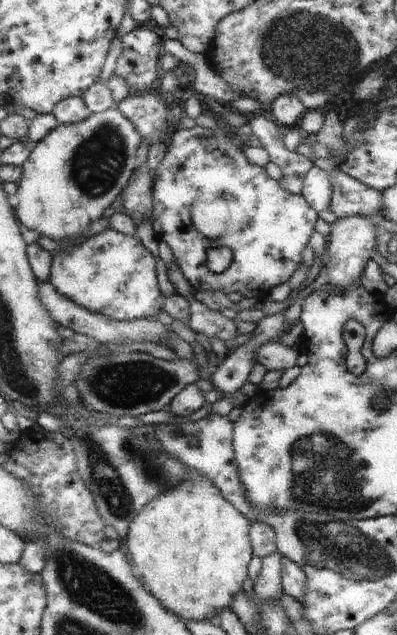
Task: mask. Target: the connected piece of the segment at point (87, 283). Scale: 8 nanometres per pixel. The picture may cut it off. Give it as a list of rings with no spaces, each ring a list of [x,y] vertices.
[[[107,228],[82,244],[52,251],[50,282],[81,307],[119,321],[158,315],[165,305],[155,272],[155,257],[136,235]]]

